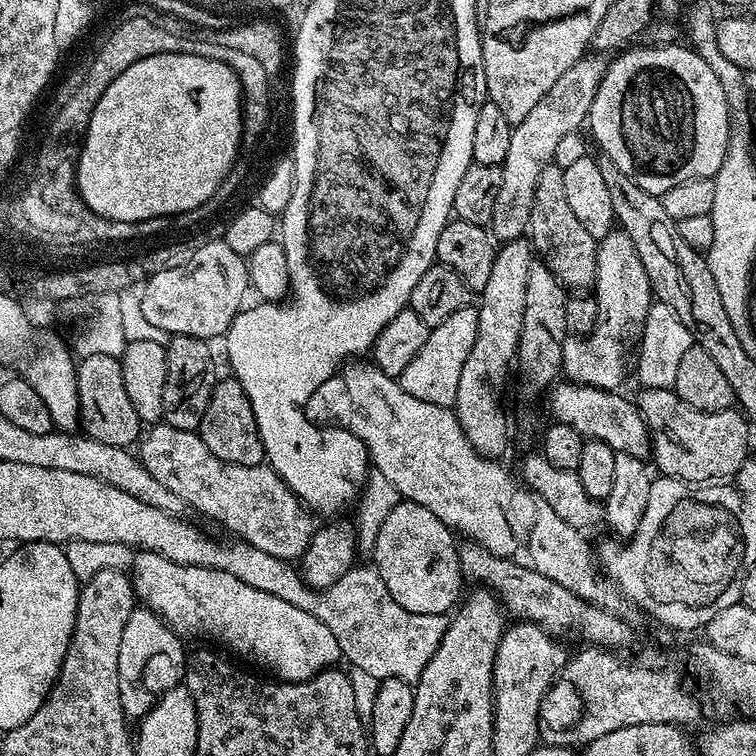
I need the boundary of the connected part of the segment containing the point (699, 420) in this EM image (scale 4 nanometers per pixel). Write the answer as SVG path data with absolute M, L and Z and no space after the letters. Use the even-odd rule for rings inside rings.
M646 388L639 393L640 397L635 397L634 403L639 408L642 414L648 432L652 435L652 455L651 459L656 460L656 464L660 467L659 471L665 476L679 476L682 480L689 482L720 482L725 478L732 478L739 473L740 468L749 459L750 453L748 453L748 431L750 431L750 425L743 412L737 410L735 407L727 408L721 412L703 412L702 410L694 410L694 406L690 406L686 402L680 400L680 395L671 388Z

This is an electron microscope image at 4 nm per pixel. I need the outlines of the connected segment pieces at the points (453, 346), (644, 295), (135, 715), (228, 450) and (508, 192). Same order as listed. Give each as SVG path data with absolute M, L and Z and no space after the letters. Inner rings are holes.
M465 306L454 310L450 318L429 327L426 342L422 342L422 350L414 354L410 366L406 366L398 378L402 390L406 390L410 398L434 402L434 406L443 408L455 405L458 382L462 379L462 366L466 366L466 357L470 355L470 350L474 350L474 338L478 338L478 320L478 307Z
M613 230L604 235L597 243L597 272L594 283L594 295L598 302L600 321L594 330L587 334L568 334L562 346L563 375L573 384L589 384L595 388L619 389L624 380L624 336L628 336L641 327L648 313L650 292L642 286L642 271L635 246L623 230Z
M138 606L126 618L122 643L118 645L118 698L125 717L139 722L169 687L181 683L186 663L185 641L150 609Z
M235 378L227 379L217 379L216 385L213 386L206 414L202 414L198 434L202 442L206 442L206 450L210 450L214 458L238 466L258 466L265 463L264 447L258 434L258 422L254 418L250 398Z
M586 54L546 94L542 94L538 106L522 118L513 127L510 134L510 150L502 165L502 186L498 198L494 200L494 210L490 221L490 232L497 241L519 240L529 231L531 207L534 201L535 187L543 168L553 163L555 147L566 134L585 127L594 96L600 94L600 83L608 71L609 61L600 56Z

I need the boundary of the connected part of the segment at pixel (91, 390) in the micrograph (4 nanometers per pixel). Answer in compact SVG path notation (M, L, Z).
M92 352L76 365L78 382L79 427L83 435L102 442L106 446L131 449L141 439L142 425L126 394L126 382L122 382L122 366L115 355L108 352Z

